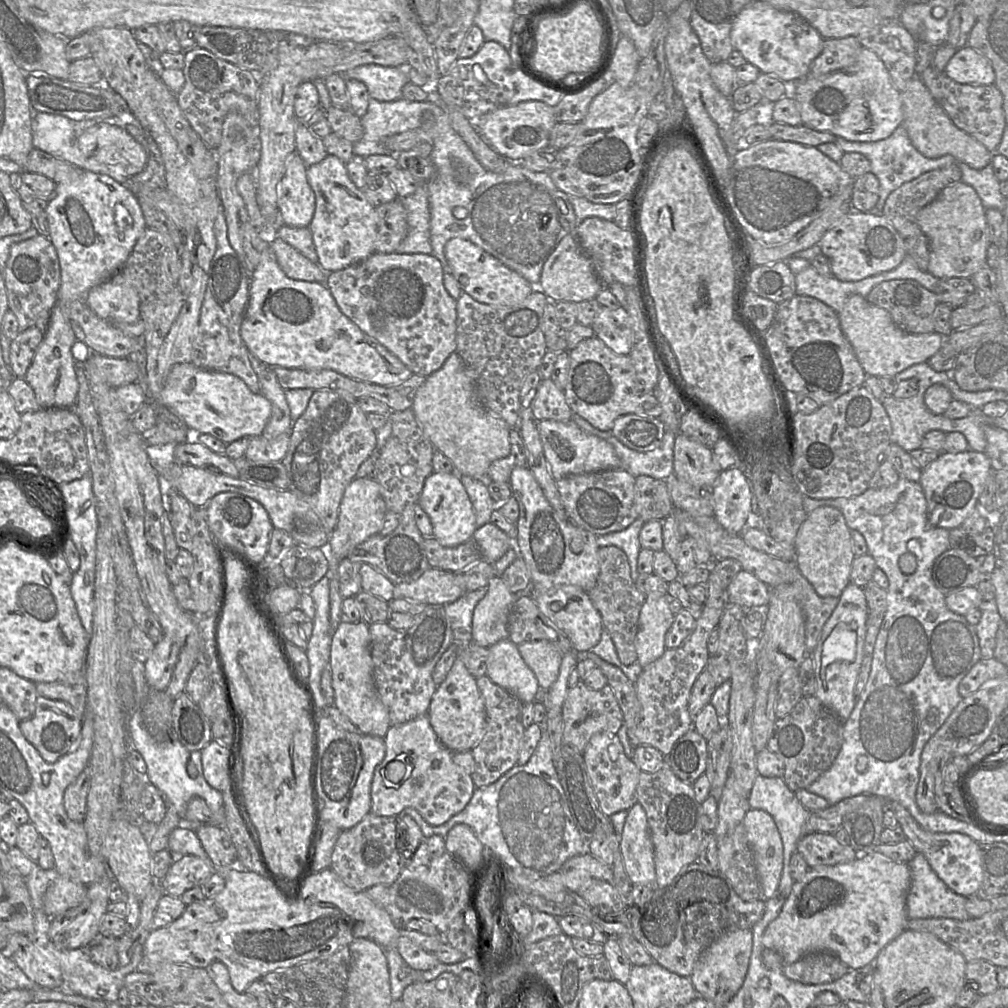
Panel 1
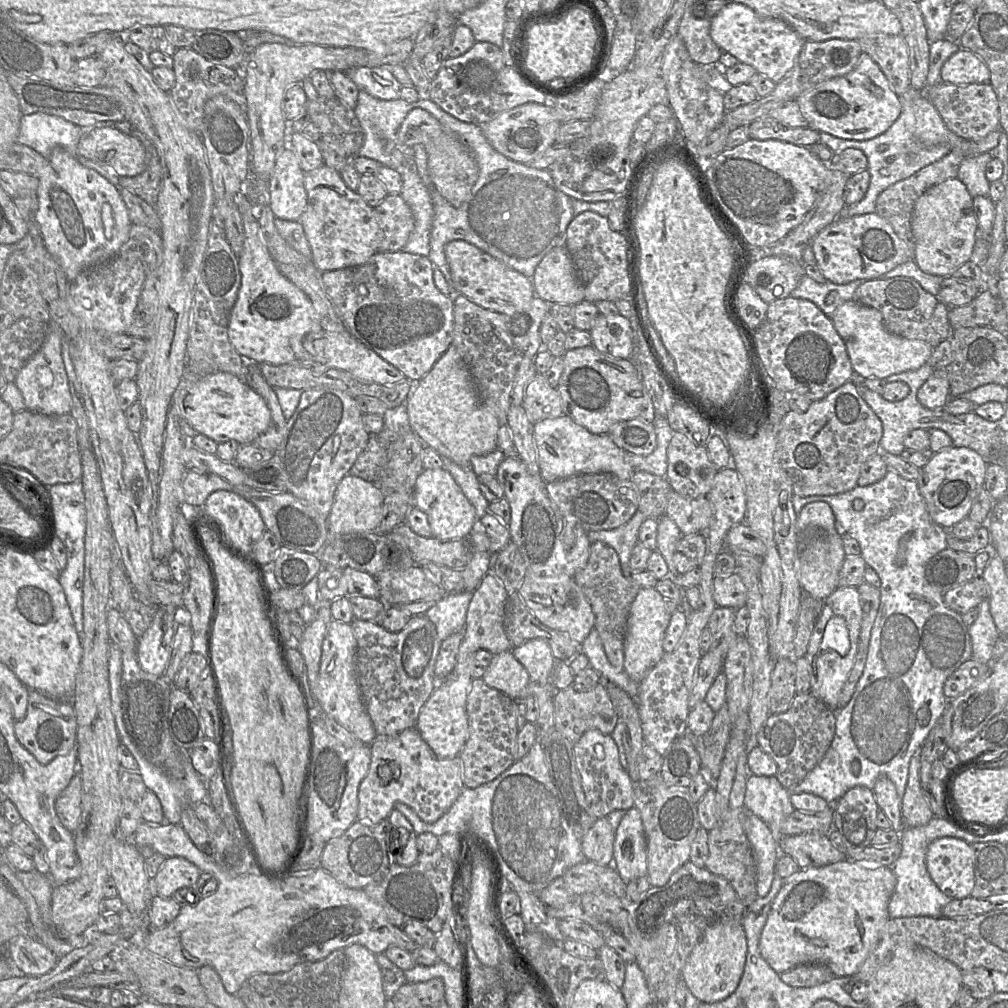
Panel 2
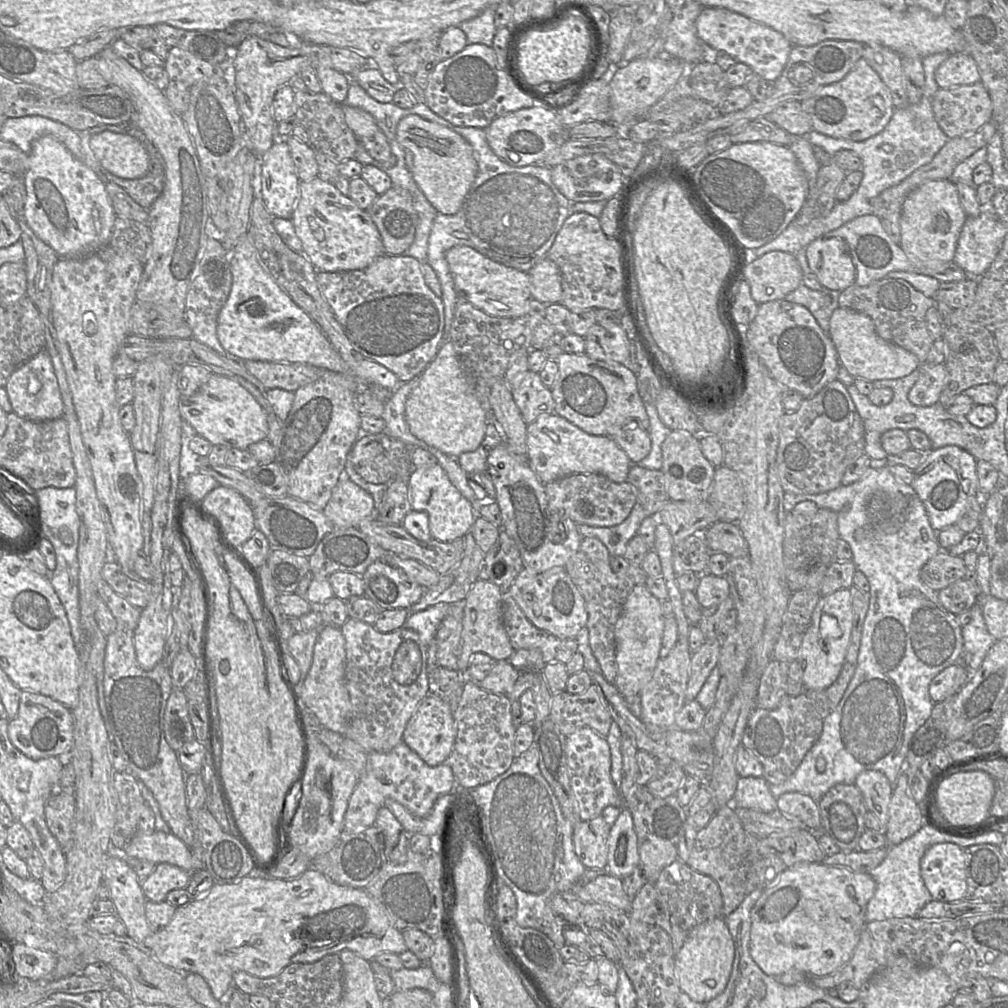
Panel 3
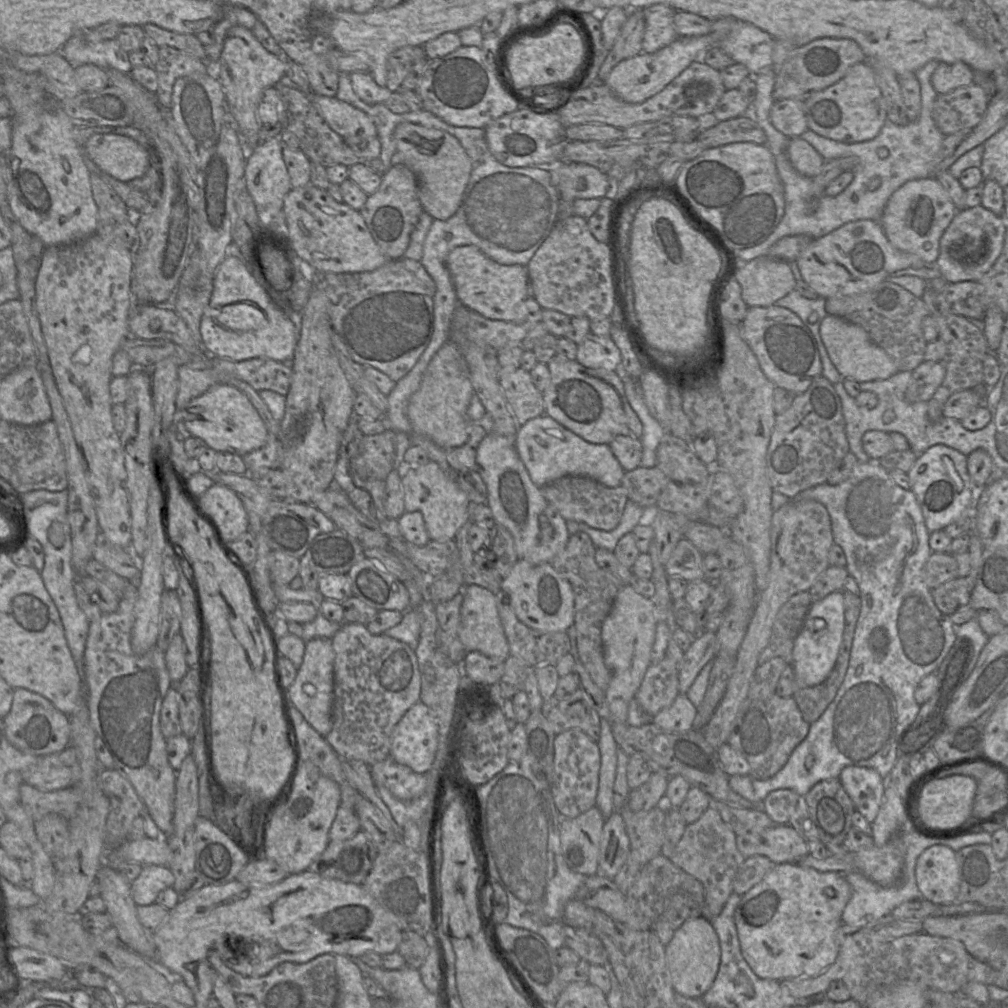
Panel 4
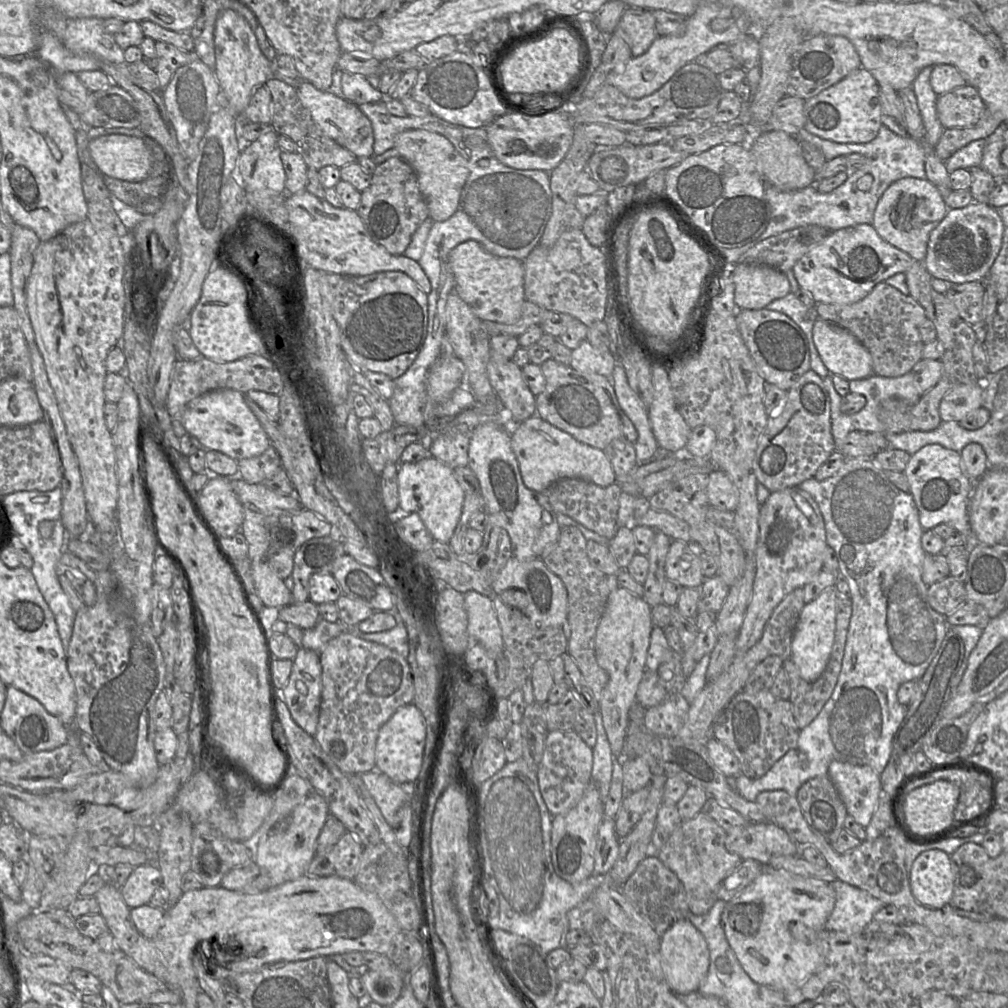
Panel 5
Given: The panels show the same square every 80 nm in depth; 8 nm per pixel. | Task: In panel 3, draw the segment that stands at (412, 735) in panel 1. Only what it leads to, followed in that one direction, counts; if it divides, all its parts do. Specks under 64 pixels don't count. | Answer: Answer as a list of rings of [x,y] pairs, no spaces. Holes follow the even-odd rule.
[[[400,742],[390,752],[368,753],[366,770],[354,789],[344,816],[343,833],[362,832],[373,826],[378,811],[388,799],[403,805],[409,812],[418,816],[428,816],[436,801],[447,794],[455,795],[461,789],[447,763],[438,766],[427,765],[417,753],[405,743]]]

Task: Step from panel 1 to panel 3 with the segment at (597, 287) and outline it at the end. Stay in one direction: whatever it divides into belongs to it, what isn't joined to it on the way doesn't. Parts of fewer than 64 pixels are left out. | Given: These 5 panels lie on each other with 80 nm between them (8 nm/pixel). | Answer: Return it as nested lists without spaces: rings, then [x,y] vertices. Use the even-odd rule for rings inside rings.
[[[548,258],[534,265],[528,272],[532,299],[543,304],[560,304],[562,278],[558,266]]]

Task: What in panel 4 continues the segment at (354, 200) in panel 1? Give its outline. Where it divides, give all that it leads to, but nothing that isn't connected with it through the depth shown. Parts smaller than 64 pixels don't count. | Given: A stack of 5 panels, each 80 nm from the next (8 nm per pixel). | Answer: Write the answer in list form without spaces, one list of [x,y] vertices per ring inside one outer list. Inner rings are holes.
[[[310,183],[292,188],[284,198],[283,211],[291,244],[310,271],[370,272],[390,261],[374,240],[359,210],[337,202],[327,190]]]

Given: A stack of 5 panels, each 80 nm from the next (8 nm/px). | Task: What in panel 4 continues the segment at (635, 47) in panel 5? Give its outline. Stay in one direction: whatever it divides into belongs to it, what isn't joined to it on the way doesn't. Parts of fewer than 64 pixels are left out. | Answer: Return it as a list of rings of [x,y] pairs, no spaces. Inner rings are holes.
[[[655,4],[643,8],[643,11],[646,27],[642,53],[654,53],[679,37],[674,26],[674,15],[677,10],[664,4]]]

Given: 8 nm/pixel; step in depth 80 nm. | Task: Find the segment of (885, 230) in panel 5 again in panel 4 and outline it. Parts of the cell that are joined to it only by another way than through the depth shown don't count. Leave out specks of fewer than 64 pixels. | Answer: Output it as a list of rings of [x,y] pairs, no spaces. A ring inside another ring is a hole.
[[[930,177],[910,180],[895,190],[879,222],[894,247],[924,262],[935,262],[939,256],[940,239],[958,211],[941,183]]]

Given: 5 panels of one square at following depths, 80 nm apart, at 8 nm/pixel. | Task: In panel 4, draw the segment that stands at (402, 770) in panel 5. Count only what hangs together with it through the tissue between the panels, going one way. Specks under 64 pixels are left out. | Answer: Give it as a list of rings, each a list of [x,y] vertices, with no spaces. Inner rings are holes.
[[[419,701],[395,725],[389,756],[422,774],[432,768],[438,744],[439,727],[435,713]]]

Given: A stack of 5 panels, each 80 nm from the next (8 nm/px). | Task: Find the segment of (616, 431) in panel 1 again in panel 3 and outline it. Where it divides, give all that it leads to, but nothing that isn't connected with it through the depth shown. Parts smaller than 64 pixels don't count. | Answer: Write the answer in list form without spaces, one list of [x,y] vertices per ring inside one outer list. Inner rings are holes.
[[[637,422],[623,426],[611,437],[625,452],[632,465],[644,459],[651,450],[651,438],[647,430],[641,429]]]

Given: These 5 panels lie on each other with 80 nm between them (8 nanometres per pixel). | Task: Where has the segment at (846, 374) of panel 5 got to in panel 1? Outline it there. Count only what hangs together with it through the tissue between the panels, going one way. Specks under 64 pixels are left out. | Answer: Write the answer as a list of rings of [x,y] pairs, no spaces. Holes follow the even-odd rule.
[[[858,294],[851,295],[838,314],[841,330],[867,376],[893,376],[915,364],[928,362],[945,343],[945,337],[935,331],[924,334],[902,331],[888,311]]]

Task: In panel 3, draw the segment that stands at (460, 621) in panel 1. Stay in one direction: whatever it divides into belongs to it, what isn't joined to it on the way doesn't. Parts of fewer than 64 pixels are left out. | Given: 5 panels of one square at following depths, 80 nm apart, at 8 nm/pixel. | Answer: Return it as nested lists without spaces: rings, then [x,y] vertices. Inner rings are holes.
[[[439,603],[423,611],[410,613],[403,628],[417,632],[425,643],[430,643],[436,637],[449,607],[449,603]]]

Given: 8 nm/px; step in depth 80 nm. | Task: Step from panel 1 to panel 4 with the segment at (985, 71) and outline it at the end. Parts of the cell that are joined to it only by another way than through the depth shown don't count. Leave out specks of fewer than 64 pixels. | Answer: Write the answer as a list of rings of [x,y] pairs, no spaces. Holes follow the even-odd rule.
[[[962,61],[941,62],[931,75],[931,83],[938,94],[948,93],[958,87],[973,83],[973,69]]]

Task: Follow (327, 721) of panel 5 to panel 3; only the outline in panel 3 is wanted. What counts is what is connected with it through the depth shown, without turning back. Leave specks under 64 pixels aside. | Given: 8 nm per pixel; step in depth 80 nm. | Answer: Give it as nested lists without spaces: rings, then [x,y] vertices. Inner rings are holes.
[[[349,618],[340,629],[345,638],[345,680],[353,708],[353,719],[345,736],[367,753],[390,752],[402,742],[408,721],[429,694],[429,643],[407,628],[382,633],[373,625],[353,618]]]

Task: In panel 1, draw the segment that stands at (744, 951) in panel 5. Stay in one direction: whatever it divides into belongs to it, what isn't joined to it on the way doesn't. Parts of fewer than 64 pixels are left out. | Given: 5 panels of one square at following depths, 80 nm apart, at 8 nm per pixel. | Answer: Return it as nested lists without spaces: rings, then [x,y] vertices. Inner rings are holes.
[[[868,853],[854,861],[832,867],[810,868],[801,880],[796,880],[779,915],[766,928],[764,949],[778,952],[785,966],[816,952],[836,954],[851,970],[870,964],[880,951],[906,930],[909,919],[906,899],[911,885],[908,863],[894,862],[880,853]]]

